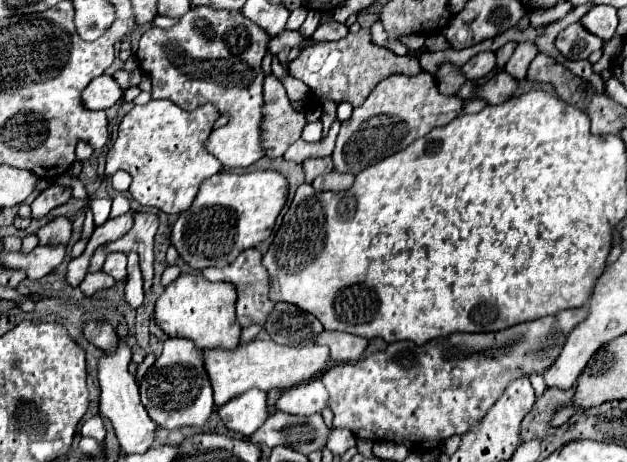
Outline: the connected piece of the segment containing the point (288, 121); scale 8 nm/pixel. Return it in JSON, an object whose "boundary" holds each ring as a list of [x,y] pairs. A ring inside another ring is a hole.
{"boundary":[[[265,77],[263,85],[263,119],[261,119],[261,147],[267,157],[281,157],[291,143],[301,137],[305,115],[291,107],[285,87],[273,77]]]}

